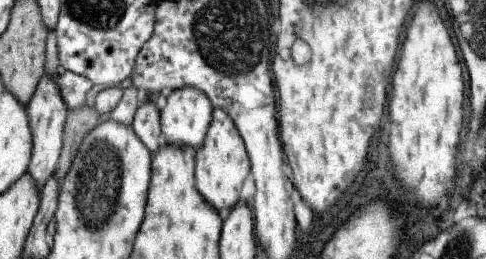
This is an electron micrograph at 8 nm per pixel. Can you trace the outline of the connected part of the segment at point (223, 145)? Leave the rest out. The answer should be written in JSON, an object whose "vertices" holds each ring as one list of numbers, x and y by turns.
{"vertices":[[212,109,211,120,202,145,194,151,194,187,202,199,217,212,231,208,239,200,243,179,250,172,243,141,228,114]]}

